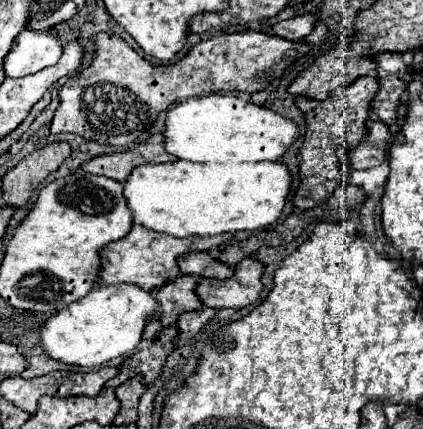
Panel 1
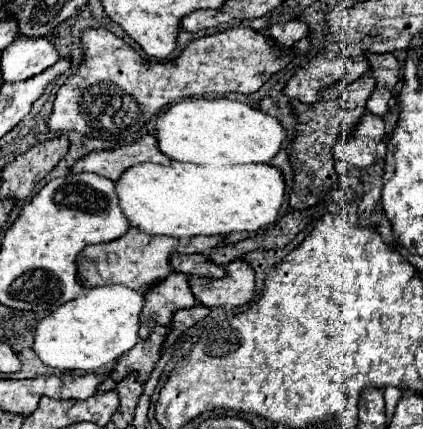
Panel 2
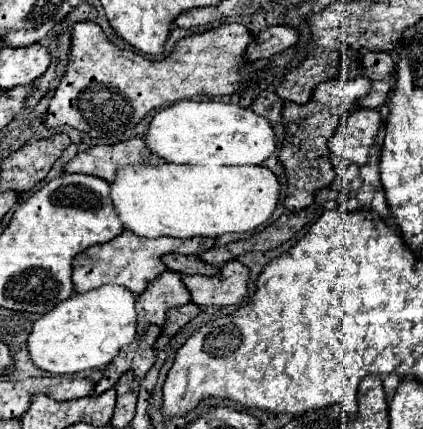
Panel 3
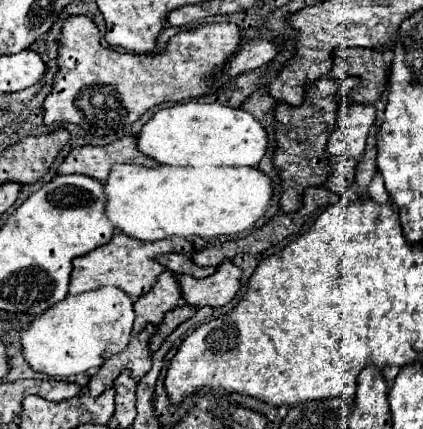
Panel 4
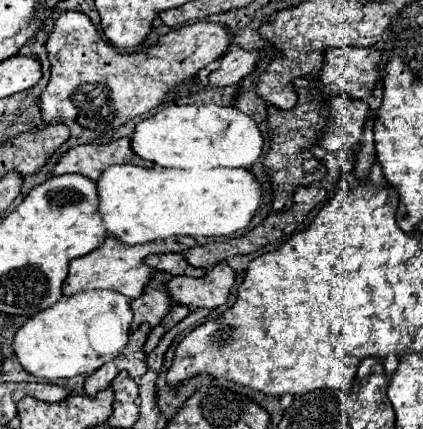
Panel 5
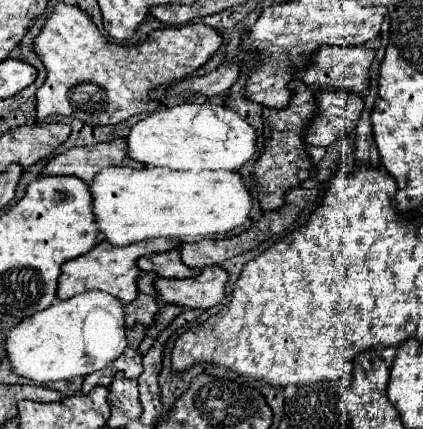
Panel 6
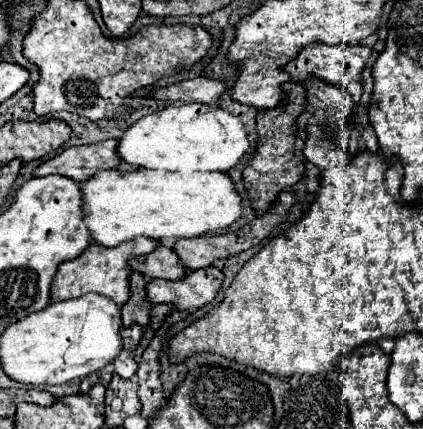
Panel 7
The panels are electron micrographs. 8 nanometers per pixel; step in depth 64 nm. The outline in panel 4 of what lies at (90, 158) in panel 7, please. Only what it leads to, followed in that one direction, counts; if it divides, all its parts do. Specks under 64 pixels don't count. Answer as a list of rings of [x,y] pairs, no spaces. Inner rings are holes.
[[[124,136],[106,146],[82,146],[74,148],[66,160],[60,164],[58,174],[86,174],[104,182],[110,174],[110,168],[120,162],[134,162],[144,166],[158,166],[158,162],[142,156],[136,148],[134,136]]]

